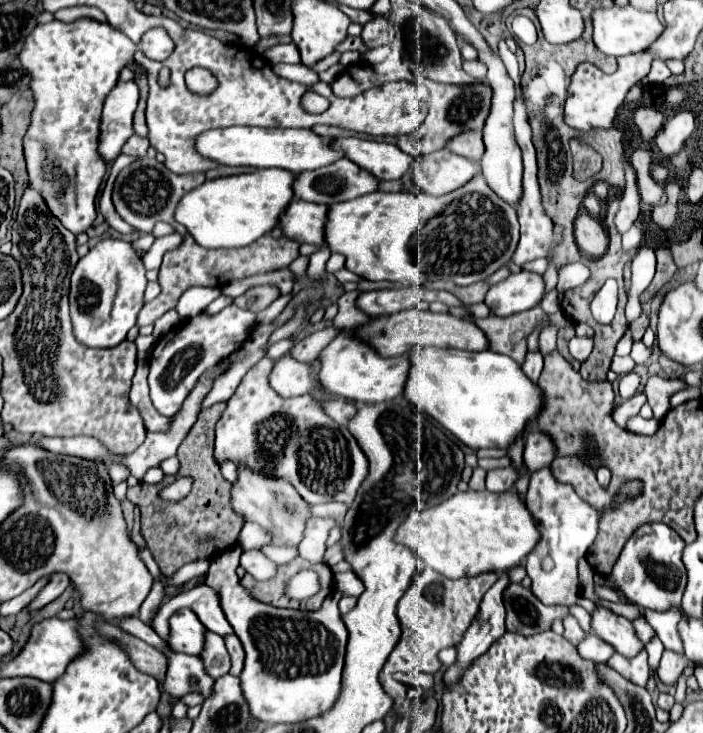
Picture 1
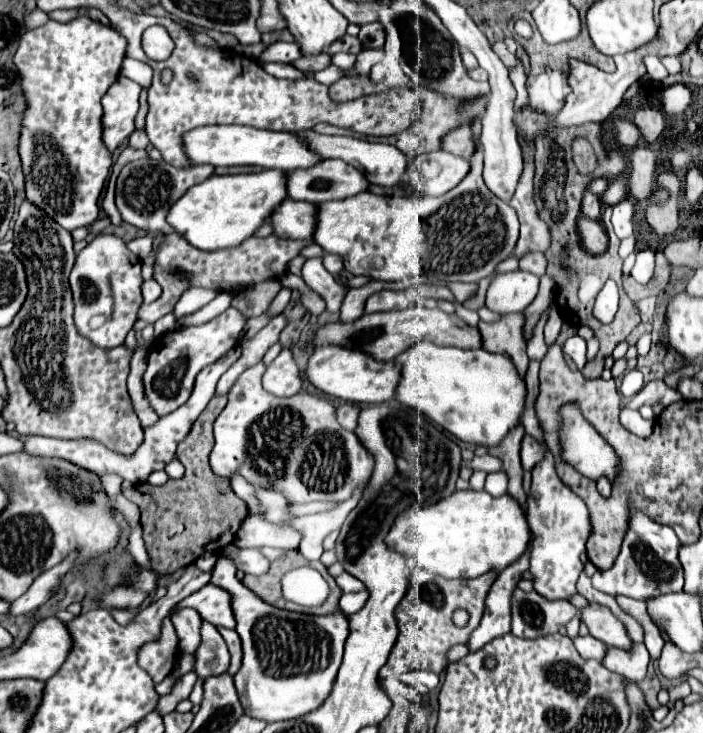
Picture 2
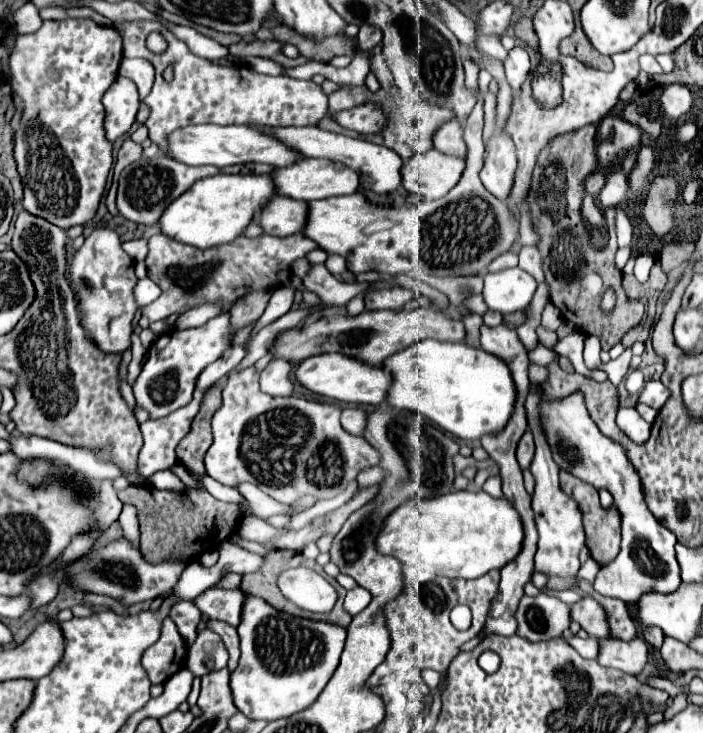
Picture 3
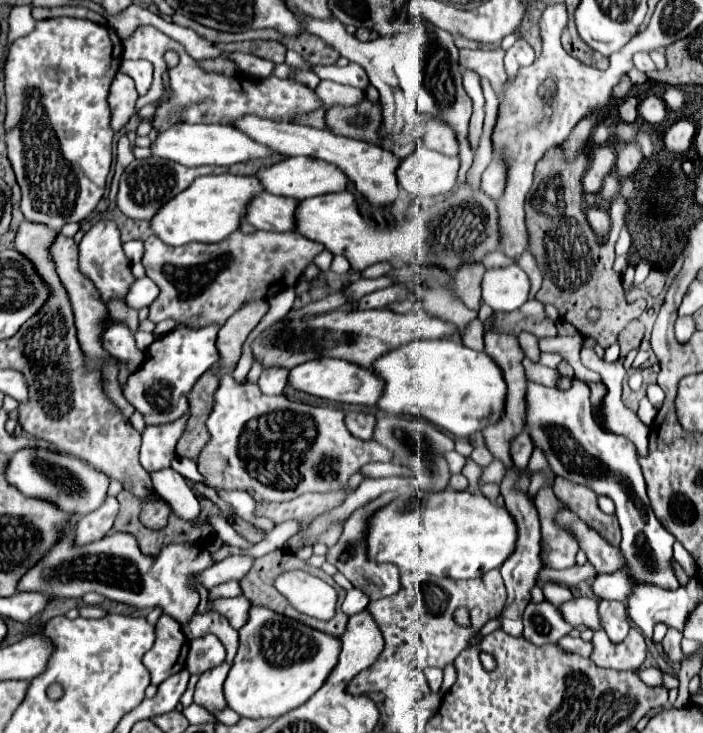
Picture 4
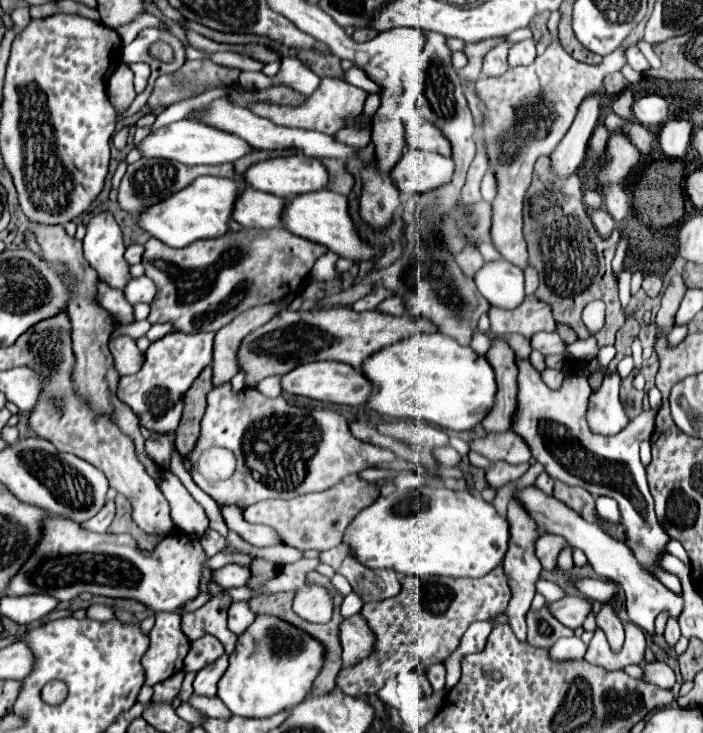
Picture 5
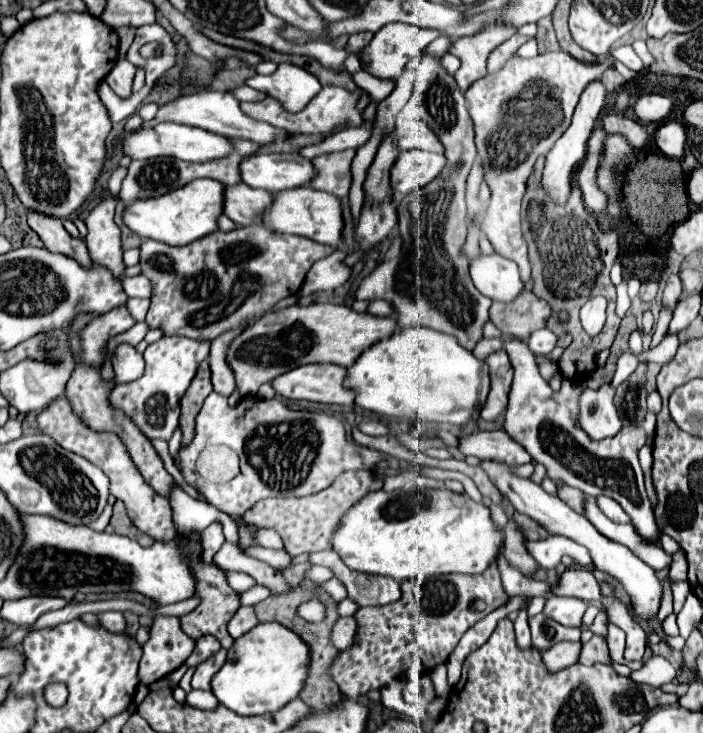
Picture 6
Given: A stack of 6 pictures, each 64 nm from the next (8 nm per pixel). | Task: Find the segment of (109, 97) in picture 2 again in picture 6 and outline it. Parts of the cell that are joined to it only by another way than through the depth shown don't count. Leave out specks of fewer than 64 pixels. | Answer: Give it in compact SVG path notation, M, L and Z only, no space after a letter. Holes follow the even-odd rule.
M120 60L110 76L106 76L106 84L120 96L120 98L130 98L132 96L132 80L134 80L136 66L130 64L128 60Z

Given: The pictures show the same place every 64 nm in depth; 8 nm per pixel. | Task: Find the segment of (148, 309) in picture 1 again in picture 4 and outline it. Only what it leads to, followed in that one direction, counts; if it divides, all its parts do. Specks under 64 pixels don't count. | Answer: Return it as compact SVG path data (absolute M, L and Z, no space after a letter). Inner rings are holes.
M236 230L230 234L226 240L218 244L186 244L186 246L166 246L158 236L150 236L146 242L146 252L142 258L142 264L146 268L146 276L154 280L154 284L160 288L160 296L150 304L150 314L148 318L152 322L162 322L166 318L174 318L176 322L186 322L192 328L206 326L210 322L224 324L244 302L256 300L256 298L268 298L274 290L274 294L292 288L304 266L312 262L312 258L324 250L322 244L312 242L298 234L296 230L292 232L262 232L256 230L254 234L242 234Z

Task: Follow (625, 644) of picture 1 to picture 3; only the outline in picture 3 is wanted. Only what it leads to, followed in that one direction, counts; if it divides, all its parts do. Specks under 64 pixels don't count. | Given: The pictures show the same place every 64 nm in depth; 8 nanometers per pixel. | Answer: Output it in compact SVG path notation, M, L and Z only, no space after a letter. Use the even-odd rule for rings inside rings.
M582 598L578 604L572 606L572 620L576 620L590 636L598 640L614 638L608 624L606 610L602 608L602 604L598 604L592 598Z

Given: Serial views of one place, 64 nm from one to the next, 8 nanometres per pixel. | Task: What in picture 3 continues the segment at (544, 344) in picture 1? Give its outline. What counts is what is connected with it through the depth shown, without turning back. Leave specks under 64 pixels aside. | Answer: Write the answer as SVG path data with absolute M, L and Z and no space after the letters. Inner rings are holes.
M548 304L542 312L542 326L550 332L558 330L558 326L562 324L562 318L560 318L560 310L554 306L554 304Z

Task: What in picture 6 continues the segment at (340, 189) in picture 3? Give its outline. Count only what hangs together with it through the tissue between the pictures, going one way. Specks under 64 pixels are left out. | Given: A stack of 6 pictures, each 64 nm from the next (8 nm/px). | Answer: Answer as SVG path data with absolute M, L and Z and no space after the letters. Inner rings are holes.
M260 154L240 164L242 182L272 194L308 186L318 170L302 154Z

